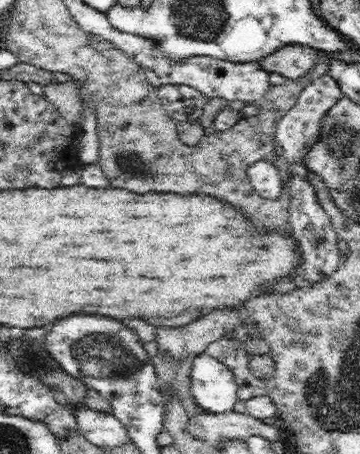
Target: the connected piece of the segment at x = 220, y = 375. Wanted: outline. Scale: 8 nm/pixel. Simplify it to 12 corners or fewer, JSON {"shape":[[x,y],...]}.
{"shape":[[201,353],[194,357],[191,392],[214,414],[231,413],[233,371]]}

